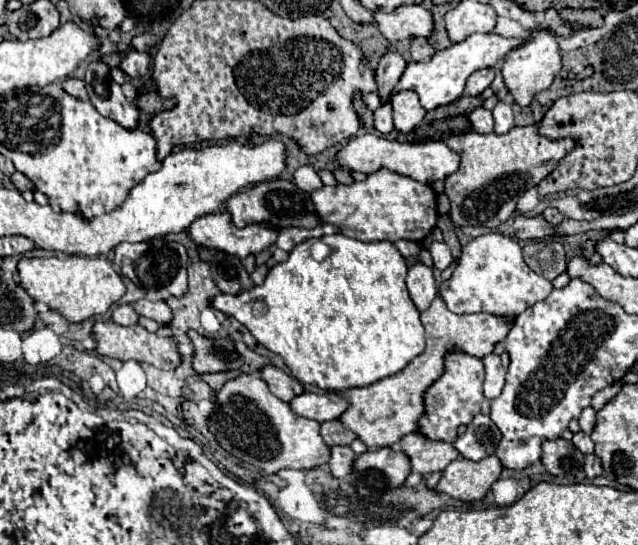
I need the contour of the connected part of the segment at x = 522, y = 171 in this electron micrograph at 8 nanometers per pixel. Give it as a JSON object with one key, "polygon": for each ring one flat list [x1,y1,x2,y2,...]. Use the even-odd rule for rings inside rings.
{"polygon":[[538,125,514,127,504,135,482,135,468,131,452,135,446,143,462,157,460,169,446,177,446,195,452,203,450,217,454,225,482,225,490,229,508,221,516,211,518,197,522,197,526,189,536,187,542,179,546,179,558,167,558,161,576,145,574,139,550,141,548,137,542,137,538,133]]}

